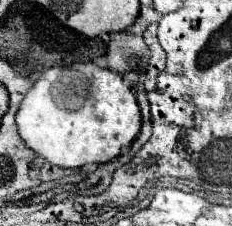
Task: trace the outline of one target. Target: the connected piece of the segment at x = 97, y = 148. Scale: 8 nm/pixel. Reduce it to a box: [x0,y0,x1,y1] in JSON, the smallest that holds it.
[16,63,142,169]

